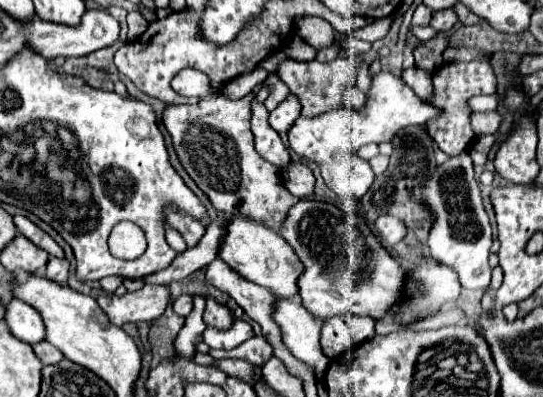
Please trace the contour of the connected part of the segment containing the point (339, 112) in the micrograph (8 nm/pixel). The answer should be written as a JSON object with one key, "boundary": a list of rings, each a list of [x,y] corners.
{"boundary":[[[380,71],[378,75],[372,77],[372,85],[366,93],[364,111],[358,111],[352,105],[342,103],[340,107],[336,107],[328,113],[322,113],[318,117],[300,115],[294,123],[294,127],[288,131],[288,143],[290,143],[290,149],[296,155],[300,155],[302,159],[316,161],[326,185],[338,197],[358,197],[360,199],[374,181],[374,173],[372,173],[372,167],[368,165],[368,161],[378,155],[376,143],[390,141],[398,129],[404,129],[410,125],[424,125],[424,123],[428,123],[428,119],[434,119],[440,115],[442,115],[442,111],[438,107],[420,101],[416,97],[416,93],[400,77]]]}

